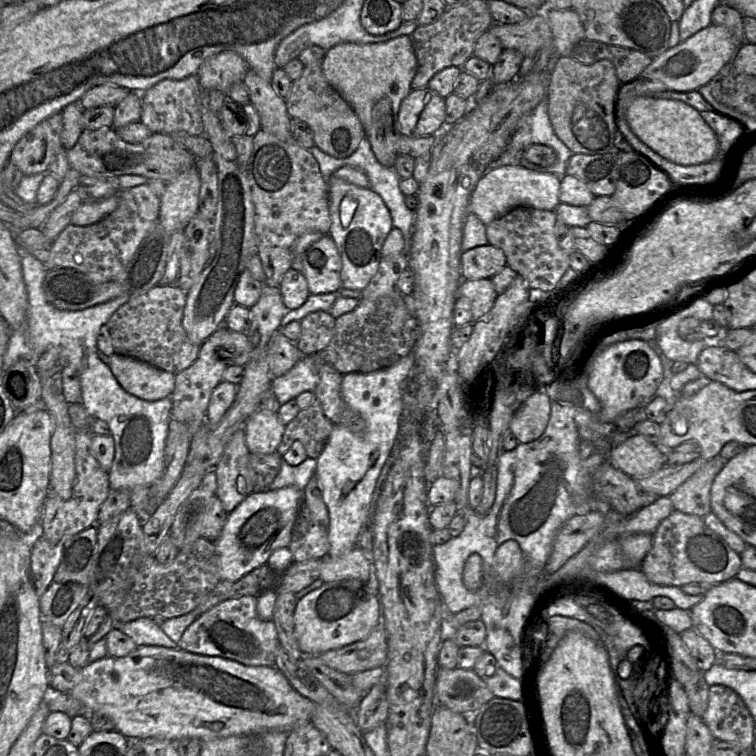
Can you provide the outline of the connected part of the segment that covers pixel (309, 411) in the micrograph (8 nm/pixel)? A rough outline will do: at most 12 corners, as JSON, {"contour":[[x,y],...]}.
{"contour":[[314,397],[285,425],[276,452],[300,441],[317,459],[334,424]]}

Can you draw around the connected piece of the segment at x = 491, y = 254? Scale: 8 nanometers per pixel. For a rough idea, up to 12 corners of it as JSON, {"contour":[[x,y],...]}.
{"contour":[[502,249],[461,255],[462,279],[491,279],[507,266]]}

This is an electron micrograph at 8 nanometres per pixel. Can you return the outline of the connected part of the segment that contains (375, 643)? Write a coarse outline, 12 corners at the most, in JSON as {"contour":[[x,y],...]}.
{"contour":[[381,621],[366,638],[312,657],[355,674],[385,667]]}

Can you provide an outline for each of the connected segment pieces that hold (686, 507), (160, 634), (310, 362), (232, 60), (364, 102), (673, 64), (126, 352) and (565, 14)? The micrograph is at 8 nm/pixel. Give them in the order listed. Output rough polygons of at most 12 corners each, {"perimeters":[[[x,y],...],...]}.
{"perimeters":[[[708,460],[669,497],[674,510],[704,517],[728,460]],[[148,617],[116,623],[138,646],[178,645]],[[320,355],[302,358],[271,388],[282,405],[319,381]],[[234,51],[204,61],[197,71],[204,92],[228,92],[248,66]],[[411,37],[340,43],[327,81],[394,167],[399,110],[412,90]],[[709,25],[640,77],[676,92],[709,84],[739,46]],[[158,284],[106,323],[114,353],[175,375],[200,346],[182,326],[187,293]],[[548,9],[555,53],[569,56],[585,39],[573,9]]]}

